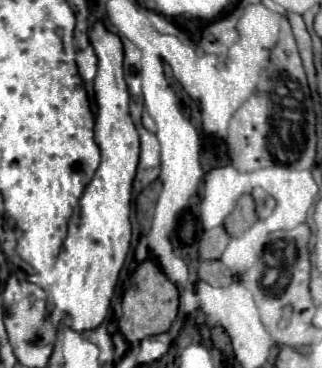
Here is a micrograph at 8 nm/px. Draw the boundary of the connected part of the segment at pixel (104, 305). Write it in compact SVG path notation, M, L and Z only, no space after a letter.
M102 23L92 25L90 41L98 57L98 73L94 79L98 105L94 141L100 147L102 161L70 217L68 237L62 243L56 263L40 279L40 287L48 291L50 307L62 309L72 321L70 329L78 333L96 329L108 313L110 297L114 295L130 247L132 179L136 175L140 154L138 131L128 113L130 95L122 71L122 41L118 35L106 31Z

